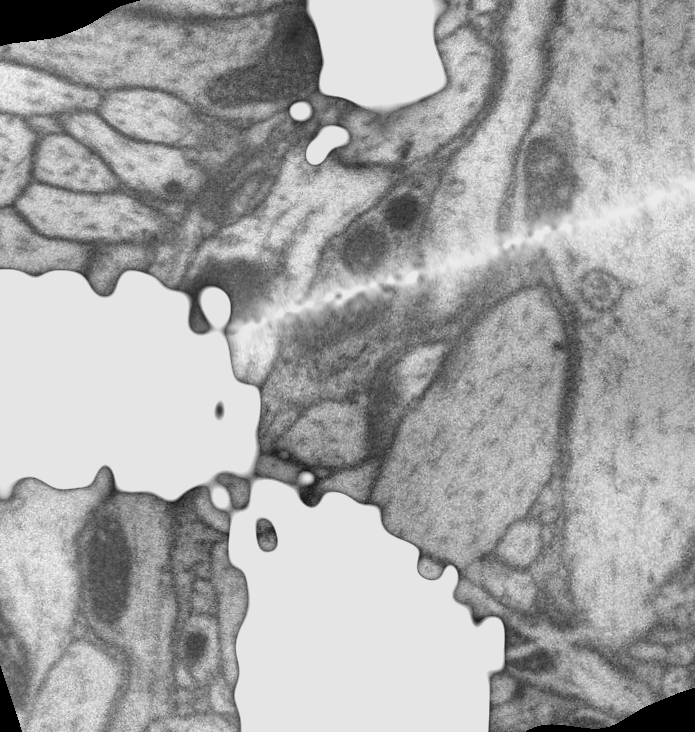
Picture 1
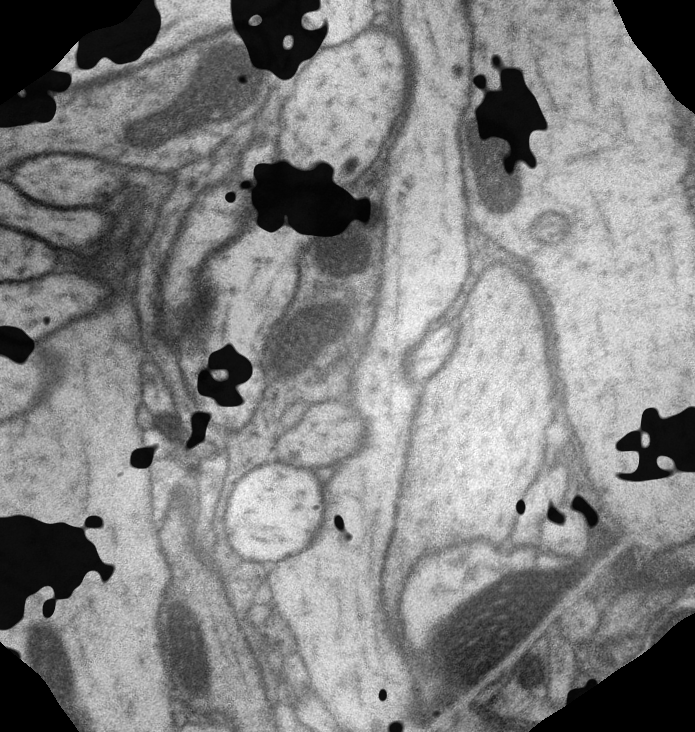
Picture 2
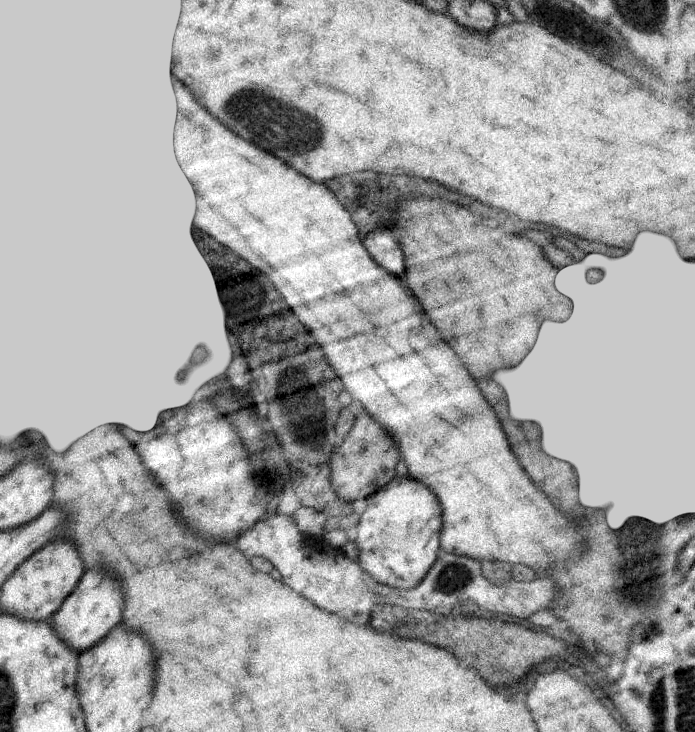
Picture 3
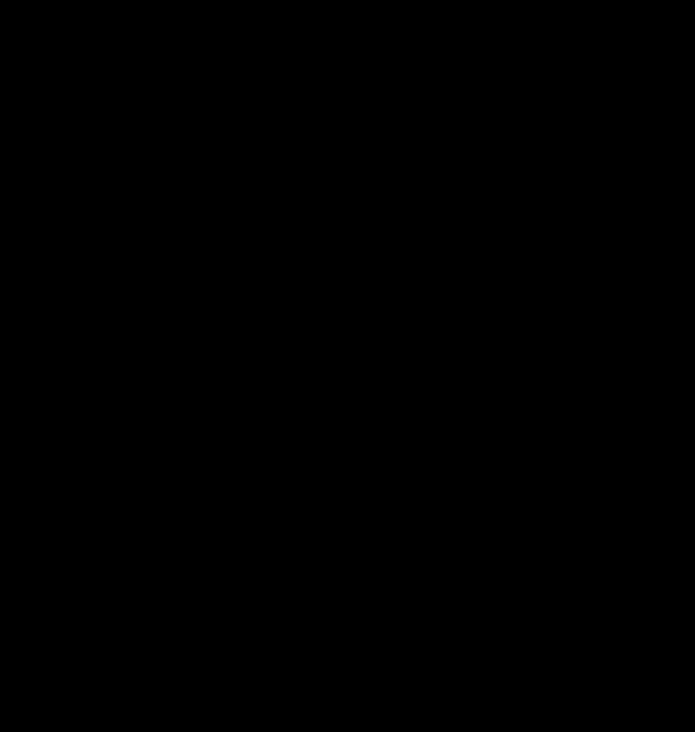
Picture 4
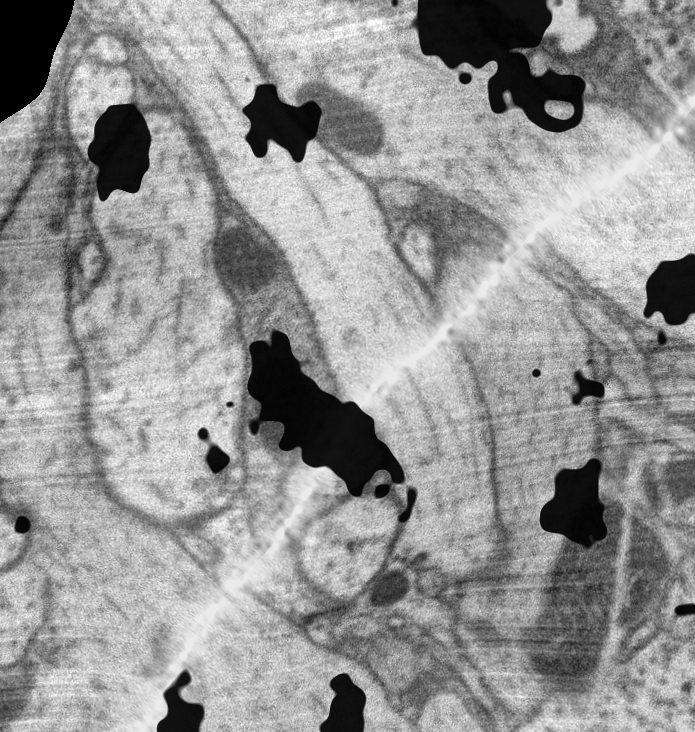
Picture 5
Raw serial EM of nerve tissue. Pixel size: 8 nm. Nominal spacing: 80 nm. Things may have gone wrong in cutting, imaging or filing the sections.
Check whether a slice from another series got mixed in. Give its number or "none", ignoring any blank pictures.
none

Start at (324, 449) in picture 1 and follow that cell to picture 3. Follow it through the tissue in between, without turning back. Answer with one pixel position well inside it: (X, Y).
(367, 459)

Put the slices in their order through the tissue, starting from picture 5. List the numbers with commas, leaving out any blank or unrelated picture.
5, 3, 2, 1

